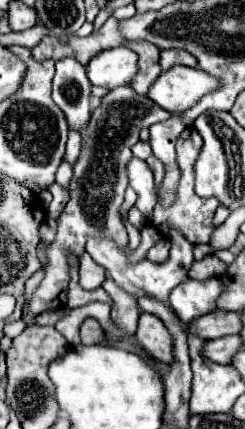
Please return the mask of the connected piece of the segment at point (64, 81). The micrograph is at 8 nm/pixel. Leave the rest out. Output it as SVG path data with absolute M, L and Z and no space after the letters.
M60 59L56 63L52 99L66 115L70 129L84 131L88 127L88 121L92 117L90 95L92 85L86 77L84 67L74 63L74 59Z

